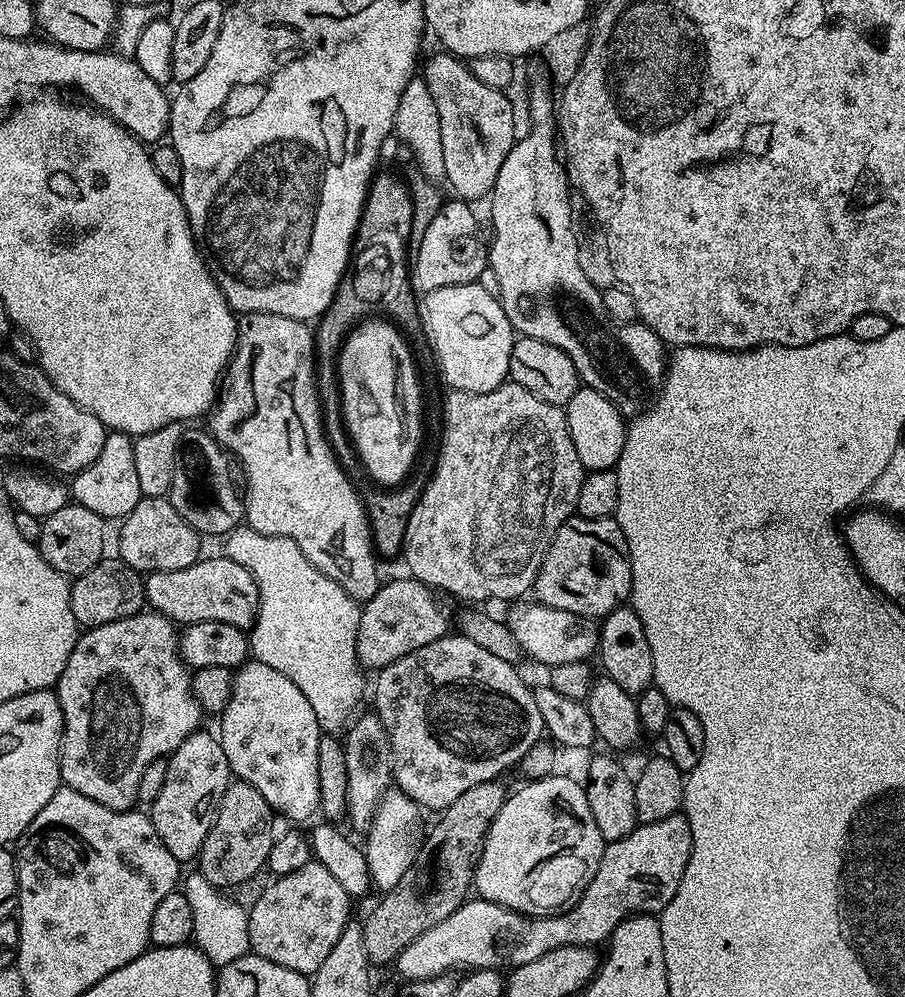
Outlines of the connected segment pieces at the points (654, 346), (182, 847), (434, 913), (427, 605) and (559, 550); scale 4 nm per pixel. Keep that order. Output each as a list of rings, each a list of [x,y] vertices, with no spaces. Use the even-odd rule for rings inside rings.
[[[533,89],[528,92],[528,104],[531,121],[529,133],[517,139],[510,154],[506,154],[506,162],[502,162],[502,170],[498,170],[498,178],[490,193],[492,244],[490,240],[488,268],[496,275],[496,284],[500,287],[500,305],[513,333],[558,346],[558,350],[565,352],[570,362],[574,362],[574,370],[587,387],[610,398],[610,402],[619,408],[621,416],[635,417],[644,411],[650,397],[661,387],[666,371],[666,345],[644,323],[633,322],[617,327],[606,314],[603,291],[588,281],[588,276],[580,265],[580,244],[572,229],[572,200],[568,197],[570,181],[558,155],[554,96],[552,100],[546,89]]]
[[[204,731],[190,734],[186,742],[167,757],[166,786],[162,786],[158,798],[150,805],[152,825],[158,838],[162,838],[166,850],[181,862],[195,861],[199,857],[202,842],[206,842],[206,834],[210,834],[210,826],[216,820],[215,807],[233,779],[219,739]]]
[[[499,779],[487,780],[478,786],[470,786],[466,794],[460,795],[454,802],[450,802],[448,808],[439,813],[440,821],[428,832],[428,837],[424,840],[424,845],[419,845],[415,853],[411,866],[398,878],[398,886],[394,886],[390,891],[383,893],[376,904],[376,909],[362,920],[364,926],[364,953],[373,965],[391,965],[414,938],[426,934],[442,918],[450,918],[454,910],[458,910],[465,900],[469,899],[470,889],[474,884],[474,873],[476,871],[476,861],[480,851],[484,849],[484,839],[488,837],[488,827],[494,822],[498,810],[502,810],[505,800],[508,799],[509,789],[504,789],[500,785]]]
[[[411,578],[381,583],[374,598],[362,604],[356,631],[356,658],[361,665],[371,670],[385,668],[390,662],[449,635],[448,616],[436,601],[436,596],[437,593],[428,585]]]
[[[573,515],[561,526],[544,551],[544,561],[536,575],[534,596],[551,608],[573,612],[579,616],[603,618],[621,607],[632,595],[632,571],[628,557],[628,543],[615,518],[586,518]]]

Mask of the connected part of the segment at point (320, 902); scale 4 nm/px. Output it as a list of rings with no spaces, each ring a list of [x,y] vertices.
[[[317,863],[294,870],[294,874],[277,876],[271,882],[248,908],[248,947],[255,955],[286,966],[286,970],[298,970],[303,976],[311,977],[330,955],[338,934],[350,923],[350,898],[334,874]]]

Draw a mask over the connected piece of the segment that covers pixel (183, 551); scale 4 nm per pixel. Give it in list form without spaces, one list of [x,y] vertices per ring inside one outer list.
[[[146,496],[140,499],[138,506],[124,517],[120,528],[119,559],[129,564],[135,572],[173,572],[186,570],[194,561],[201,559],[201,533],[189,524],[174,510],[171,499],[162,496]]]

